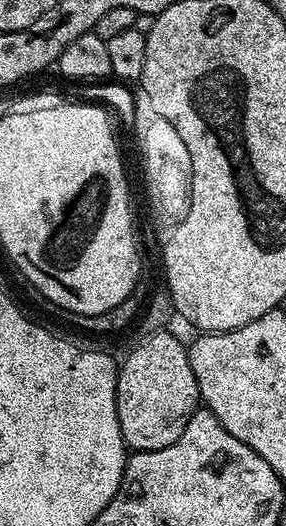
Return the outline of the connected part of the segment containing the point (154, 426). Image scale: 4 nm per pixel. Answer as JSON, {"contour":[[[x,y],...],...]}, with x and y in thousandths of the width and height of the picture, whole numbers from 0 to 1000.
{"contour":[[[556,629],[528,633],[441,679],[441,688],[423,688],[413,703],[413,734],[406,743],[406,774],[420,797],[420,819],[441,837],[441,852],[455,857],[500,861],[503,857],[559,857],[629,827],[643,827],[643,812],[657,812],[657,797],[699,774],[692,730],[685,713],[671,705],[671,690],[654,658],[619,648],[598,633]]]}

